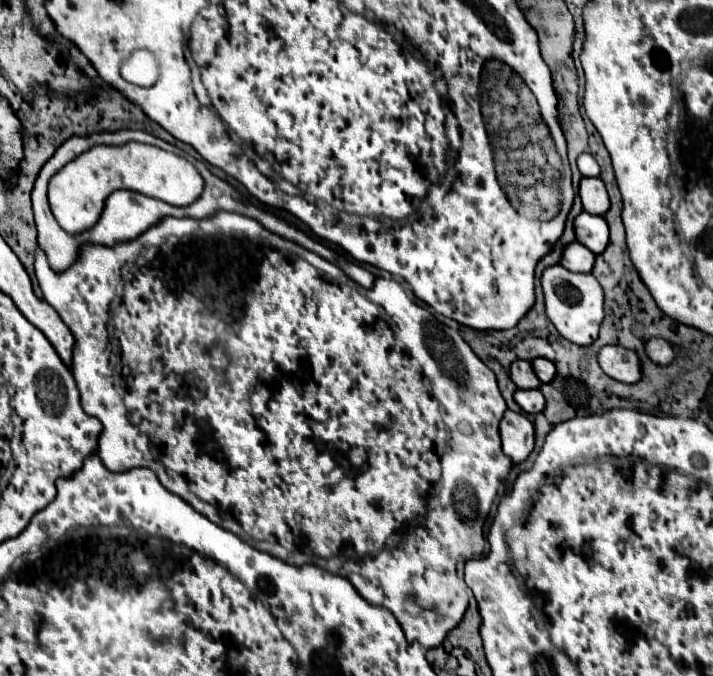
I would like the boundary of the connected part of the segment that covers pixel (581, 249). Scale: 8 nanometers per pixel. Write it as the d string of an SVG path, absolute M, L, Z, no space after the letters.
M582 243L566 245L562 255L562 267L576 273L590 273L594 269L594 261L596 261L596 255Z

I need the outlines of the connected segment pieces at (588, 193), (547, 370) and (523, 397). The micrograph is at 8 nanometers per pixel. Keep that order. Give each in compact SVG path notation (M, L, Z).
M582 177L580 181L580 199L584 205L584 211L590 215L604 215L610 209L610 201L608 201L608 193L606 187L602 183L602 179L588 179Z
M538 357L538 359L532 361L532 365L534 365L534 371L536 371L536 375L538 375L538 379L540 379L542 383L550 383L550 381L554 379L554 375L556 375L556 367L554 367L552 361Z
M518 389L514 399L526 413L532 413L532 415L544 411L544 407L546 407L546 399L540 389L524 389L524 391Z

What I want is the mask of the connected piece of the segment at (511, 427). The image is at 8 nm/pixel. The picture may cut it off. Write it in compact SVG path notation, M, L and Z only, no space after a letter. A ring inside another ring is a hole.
M506 409L500 421L500 437L502 437L504 453L514 463L524 461L534 449L534 425L522 413Z

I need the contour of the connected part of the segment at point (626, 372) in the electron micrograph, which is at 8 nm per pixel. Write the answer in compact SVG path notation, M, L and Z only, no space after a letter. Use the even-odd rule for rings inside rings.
M606 345L598 353L598 363L608 377L620 383L638 383L642 379L642 363L632 349L620 345Z

